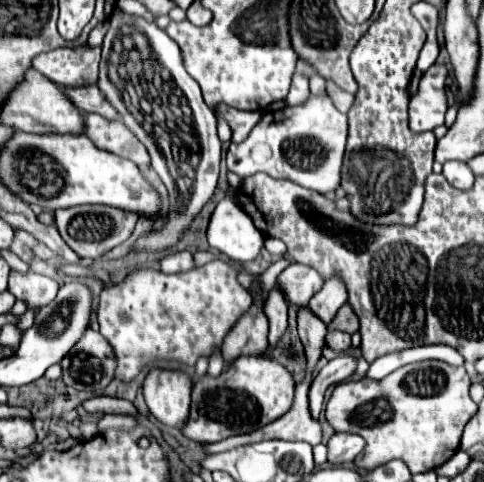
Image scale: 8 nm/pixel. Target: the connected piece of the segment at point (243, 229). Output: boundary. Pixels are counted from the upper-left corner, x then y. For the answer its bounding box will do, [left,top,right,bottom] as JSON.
[206,196,264,260]

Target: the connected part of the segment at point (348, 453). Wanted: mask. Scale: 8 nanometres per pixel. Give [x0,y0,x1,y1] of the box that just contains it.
[328,434,364,464]

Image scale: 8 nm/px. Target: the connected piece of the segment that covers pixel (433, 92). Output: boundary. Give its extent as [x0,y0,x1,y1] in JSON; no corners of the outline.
[410,64,448,132]

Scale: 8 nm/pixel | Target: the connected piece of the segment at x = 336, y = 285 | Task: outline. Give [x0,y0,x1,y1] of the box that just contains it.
[308,276,348,324]

